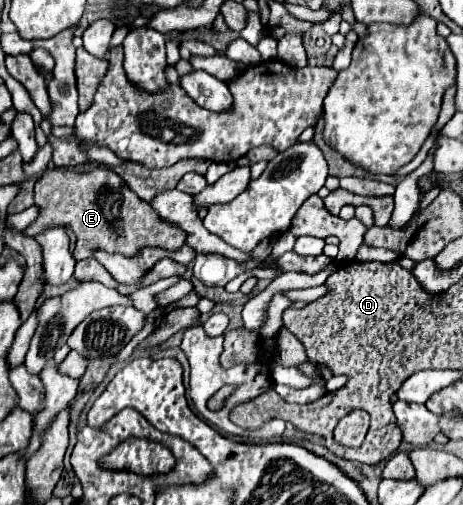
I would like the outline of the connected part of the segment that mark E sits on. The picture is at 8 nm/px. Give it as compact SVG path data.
M105 164L87 172L49 168L49 172L43 172L43 176L35 182L35 204L41 208L41 214L23 232L27 232L27 236L37 236L49 228L69 226L77 236L75 260L91 258L95 248L135 254L143 246L163 246L167 250L175 250L185 240L185 232L177 224L163 220L151 204L141 200L123 180L115 188L115 172L111 172Z

